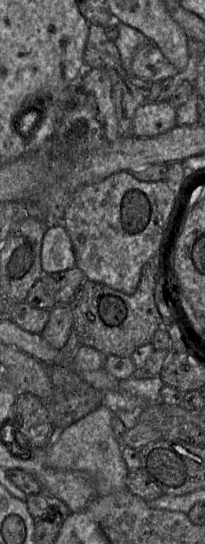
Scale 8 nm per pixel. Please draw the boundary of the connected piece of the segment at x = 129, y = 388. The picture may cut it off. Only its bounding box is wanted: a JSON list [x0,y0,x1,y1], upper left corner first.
[103,376,164,430]

